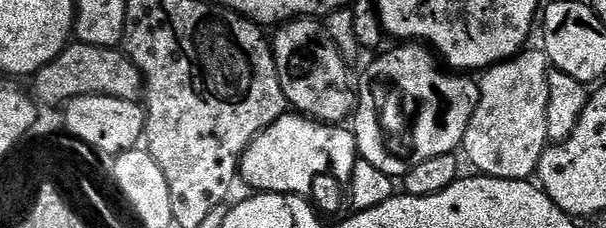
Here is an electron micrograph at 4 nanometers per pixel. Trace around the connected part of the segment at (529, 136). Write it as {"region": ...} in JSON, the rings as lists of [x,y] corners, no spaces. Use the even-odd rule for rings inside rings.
{"region":[[[523,49],[514,56],[513,59],[507,59],[505,63],[495,63],[493,67],[489,68],[481,76],[478,83],[478,104],[476,109],[472,113],[470,118],[470,124],[466,130],[466,135],[462,138],[461,150],[466,151],[466,155],[470,158],[470,163],[474,166],[473,170],[475,172],[481,173],[483,175],[491,175],[497,179],[525,179],[529,180],[531,176],[537,172],[538,162],[542,154],[546,152],[547,146],[550,143],[550,138],[548,137],[548,73],[552,70],[550,61],[546,57],[546,52],[542,49],[537,49],[537,51],[530,51],[531,49]]]}

